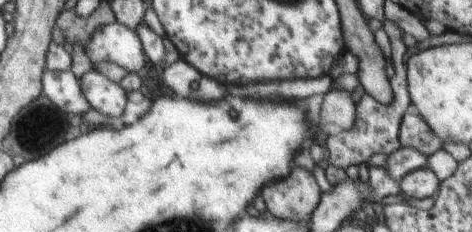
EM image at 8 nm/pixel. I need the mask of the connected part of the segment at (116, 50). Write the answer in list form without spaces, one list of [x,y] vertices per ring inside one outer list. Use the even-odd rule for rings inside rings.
[[[114,23],[99,25],[91,35],[84,51],[93,66],[95,62],[115,62],[131,73],[145,66],[145,53],[137,30]]]

